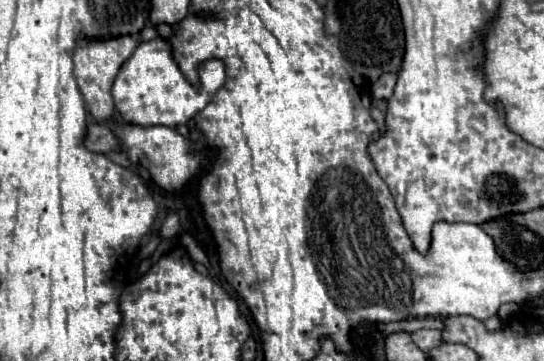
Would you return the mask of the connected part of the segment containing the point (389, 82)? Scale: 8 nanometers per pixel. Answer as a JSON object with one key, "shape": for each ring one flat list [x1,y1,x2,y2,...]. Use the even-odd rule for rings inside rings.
{"shape":[[383,73,383,75,373,83,373,97,389,99,389,97,393,95,395,81,397,81,397,75,395,75,395,73]]}

